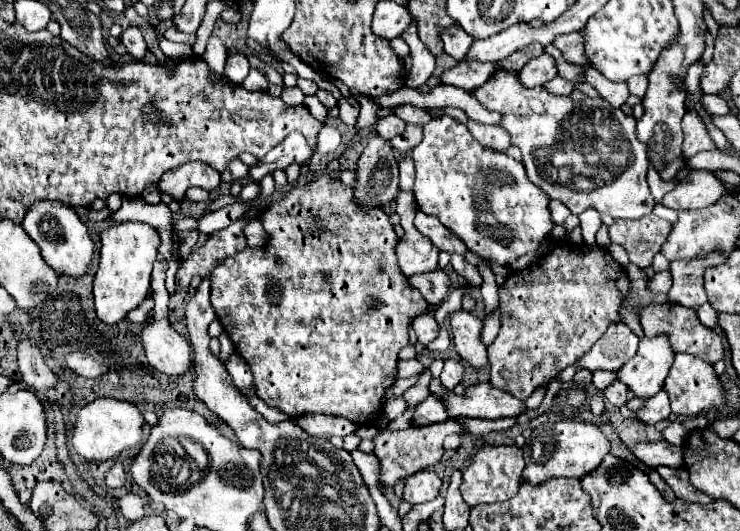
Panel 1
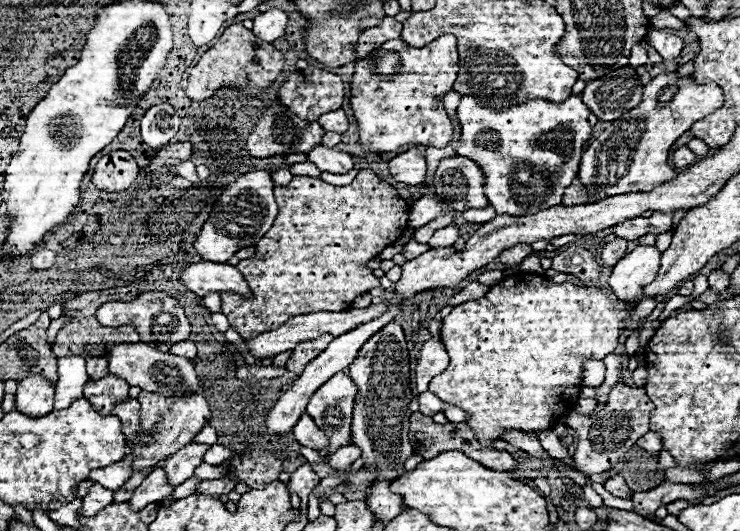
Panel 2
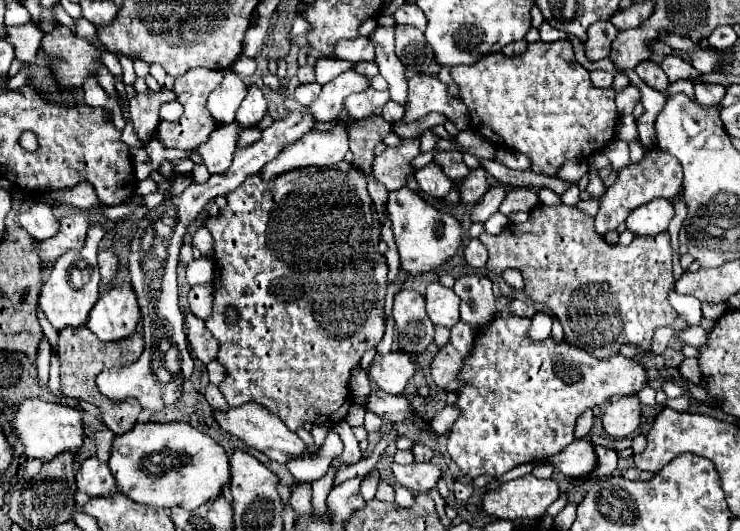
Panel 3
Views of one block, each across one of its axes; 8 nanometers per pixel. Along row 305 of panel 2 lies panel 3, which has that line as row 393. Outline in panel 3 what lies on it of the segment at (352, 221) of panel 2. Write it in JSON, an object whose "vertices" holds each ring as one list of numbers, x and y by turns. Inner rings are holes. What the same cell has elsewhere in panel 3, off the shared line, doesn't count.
{"vertices":[[340,162,336,166,326,166,326,168,308,166,300,170,290,170,272,182,262,182,258,174,248,176,234,192,226,194,226,198,228,198,228,206,220,210,220,216,206,220,206,228,210,230,214,238,214,262,218,268,214,270,214,308,212,308,212,316,206,320,206,326,220,344,216,362,222,364,226,370,226,378,218,384,218,388,230,406,240,406,248,400,254,400,266,406,272,414,276,414,292,432,302,428,306,422,334,428,340,420,346,420,348,408,352,406,352,398,348,394,352,370,360,366,360,360,366,350,378,346,378,342,384,336,384,326,386,326,384,324,384,296,386,296,386,284,388,284,388,264,382,254,374,256,374,250,378,250,378,244,382,242,382,238,380,238,378,212,366,190,366,180,362,172,348,162],[336,250,346,250,348,256,344,256,342,260,332,260],[226,306,234,306,238,310,238,320,234,324,228,324,224,318]]}

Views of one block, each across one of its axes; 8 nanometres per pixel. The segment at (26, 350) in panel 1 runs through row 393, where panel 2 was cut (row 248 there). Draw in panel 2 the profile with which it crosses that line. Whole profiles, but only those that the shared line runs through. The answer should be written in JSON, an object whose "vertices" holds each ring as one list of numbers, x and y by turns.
{"vertices":[[38,246,36,250,32,250,30,254,30,262,32,262,32,268,36,270,46,270,54,264,54,258,56,258,56,252,54,250,48,250,44,246]]}

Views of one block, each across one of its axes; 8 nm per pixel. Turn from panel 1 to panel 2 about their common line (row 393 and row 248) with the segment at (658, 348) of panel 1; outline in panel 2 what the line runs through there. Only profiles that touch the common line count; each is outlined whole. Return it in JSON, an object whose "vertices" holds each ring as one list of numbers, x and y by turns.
{"vertices":[[638,244,628,252,610,274,612,292,628,302,636,302,642,294,642,284,650,284,660,268,660,252,656,246]]}

